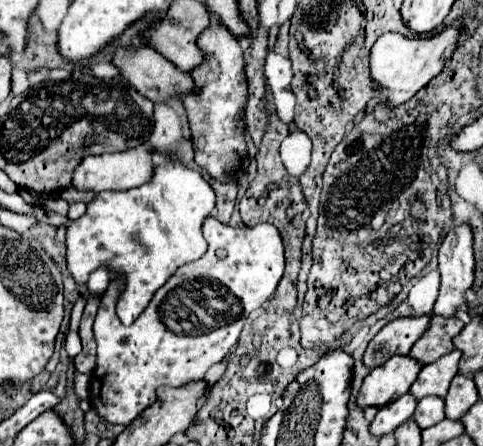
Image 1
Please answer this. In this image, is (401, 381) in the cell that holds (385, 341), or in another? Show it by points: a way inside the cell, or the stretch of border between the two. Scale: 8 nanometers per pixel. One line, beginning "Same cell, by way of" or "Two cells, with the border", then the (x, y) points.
Two cells, with the border (370, 371), (373, 368), (378, 368), (379, 366), (386, 364), (387, 360), (390, 360), (393, 356), (408, 355)

